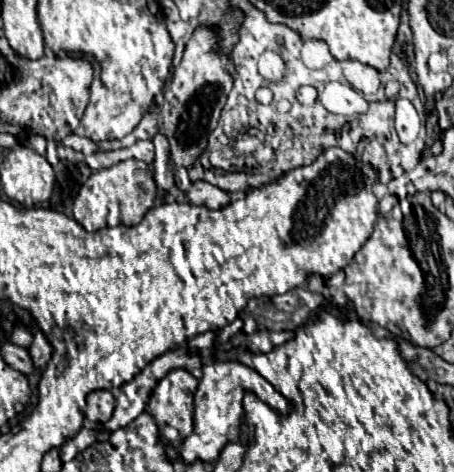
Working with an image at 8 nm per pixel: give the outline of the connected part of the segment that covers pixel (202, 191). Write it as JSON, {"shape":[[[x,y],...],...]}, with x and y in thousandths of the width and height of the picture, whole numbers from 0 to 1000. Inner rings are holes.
{"shape":[[[425,386],[421,403],[412,407],[412,419],[430,436],[456,436],[456,441],[487,441],[487,432],[504,428],[504,411],[487,407],[487,398],[452,386]]]}

